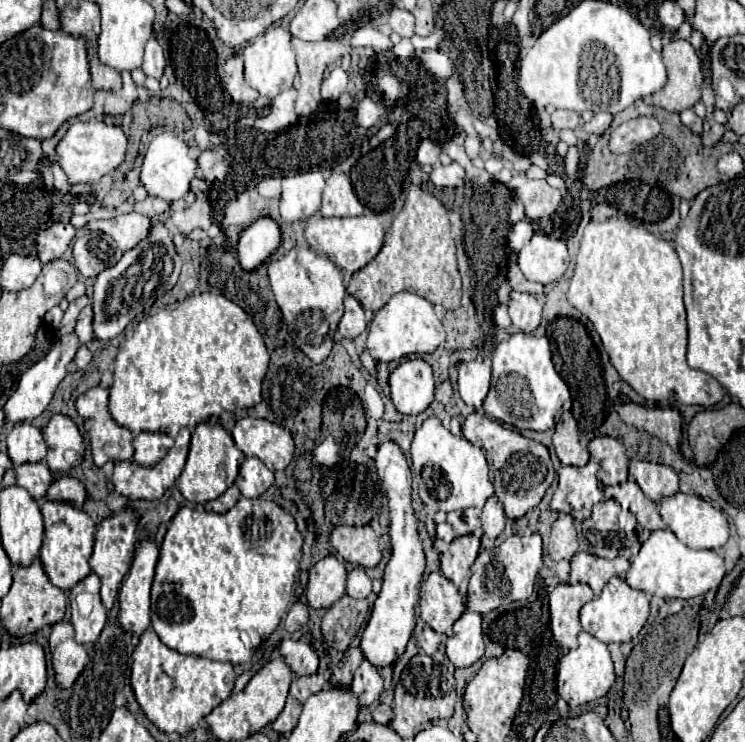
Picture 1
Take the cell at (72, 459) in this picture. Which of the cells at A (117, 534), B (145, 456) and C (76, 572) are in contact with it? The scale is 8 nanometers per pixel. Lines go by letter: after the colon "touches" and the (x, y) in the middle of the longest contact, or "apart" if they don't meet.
A: apart
B: apart
C: apart

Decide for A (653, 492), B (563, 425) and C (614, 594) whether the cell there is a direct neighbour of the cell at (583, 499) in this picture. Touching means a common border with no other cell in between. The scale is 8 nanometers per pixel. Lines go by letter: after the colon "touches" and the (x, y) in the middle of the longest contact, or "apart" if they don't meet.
A: apart
B: touches (577, 466)
C: apart

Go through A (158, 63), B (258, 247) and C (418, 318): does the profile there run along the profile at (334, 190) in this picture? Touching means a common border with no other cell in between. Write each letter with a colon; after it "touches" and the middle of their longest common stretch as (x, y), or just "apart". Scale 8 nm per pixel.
A: apart
B: apart
C: apart

